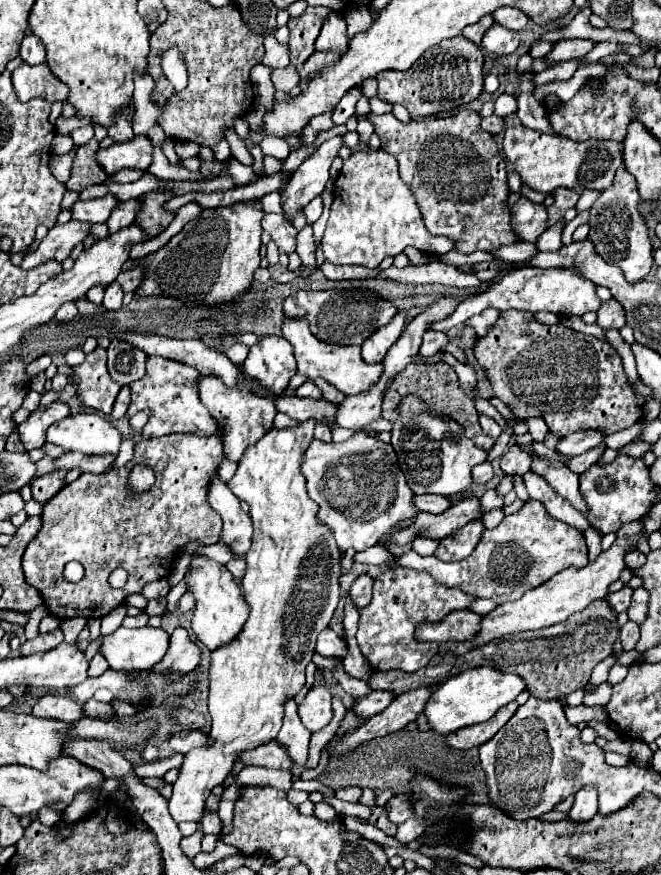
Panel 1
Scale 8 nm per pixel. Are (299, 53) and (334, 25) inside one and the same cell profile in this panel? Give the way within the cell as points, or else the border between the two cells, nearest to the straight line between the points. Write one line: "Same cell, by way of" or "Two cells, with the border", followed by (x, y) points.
Two cells, with the border (315, 50), (315, 41), (317, 40), (319, 33), (321, 32), (321, 27), (323, 26), (325, 17), (332, 12)

